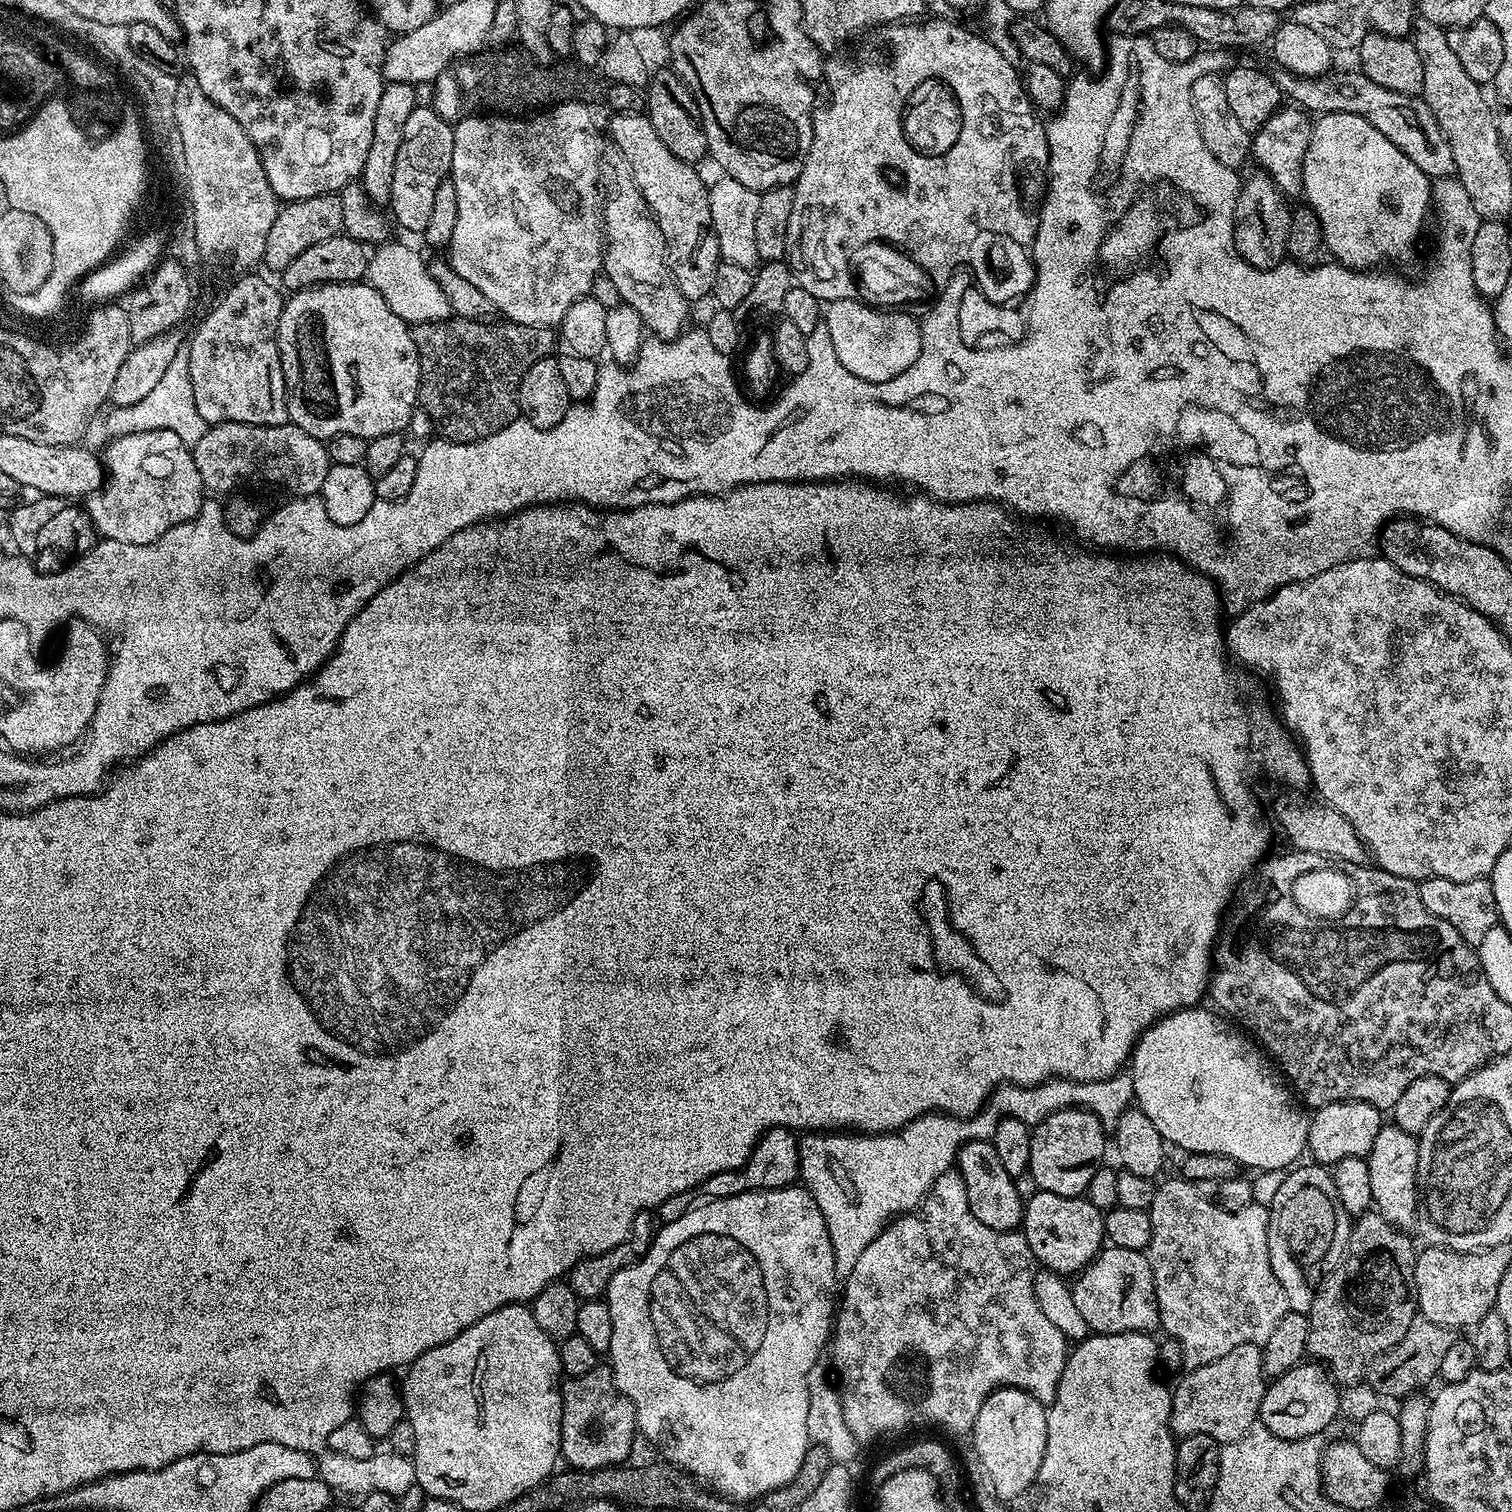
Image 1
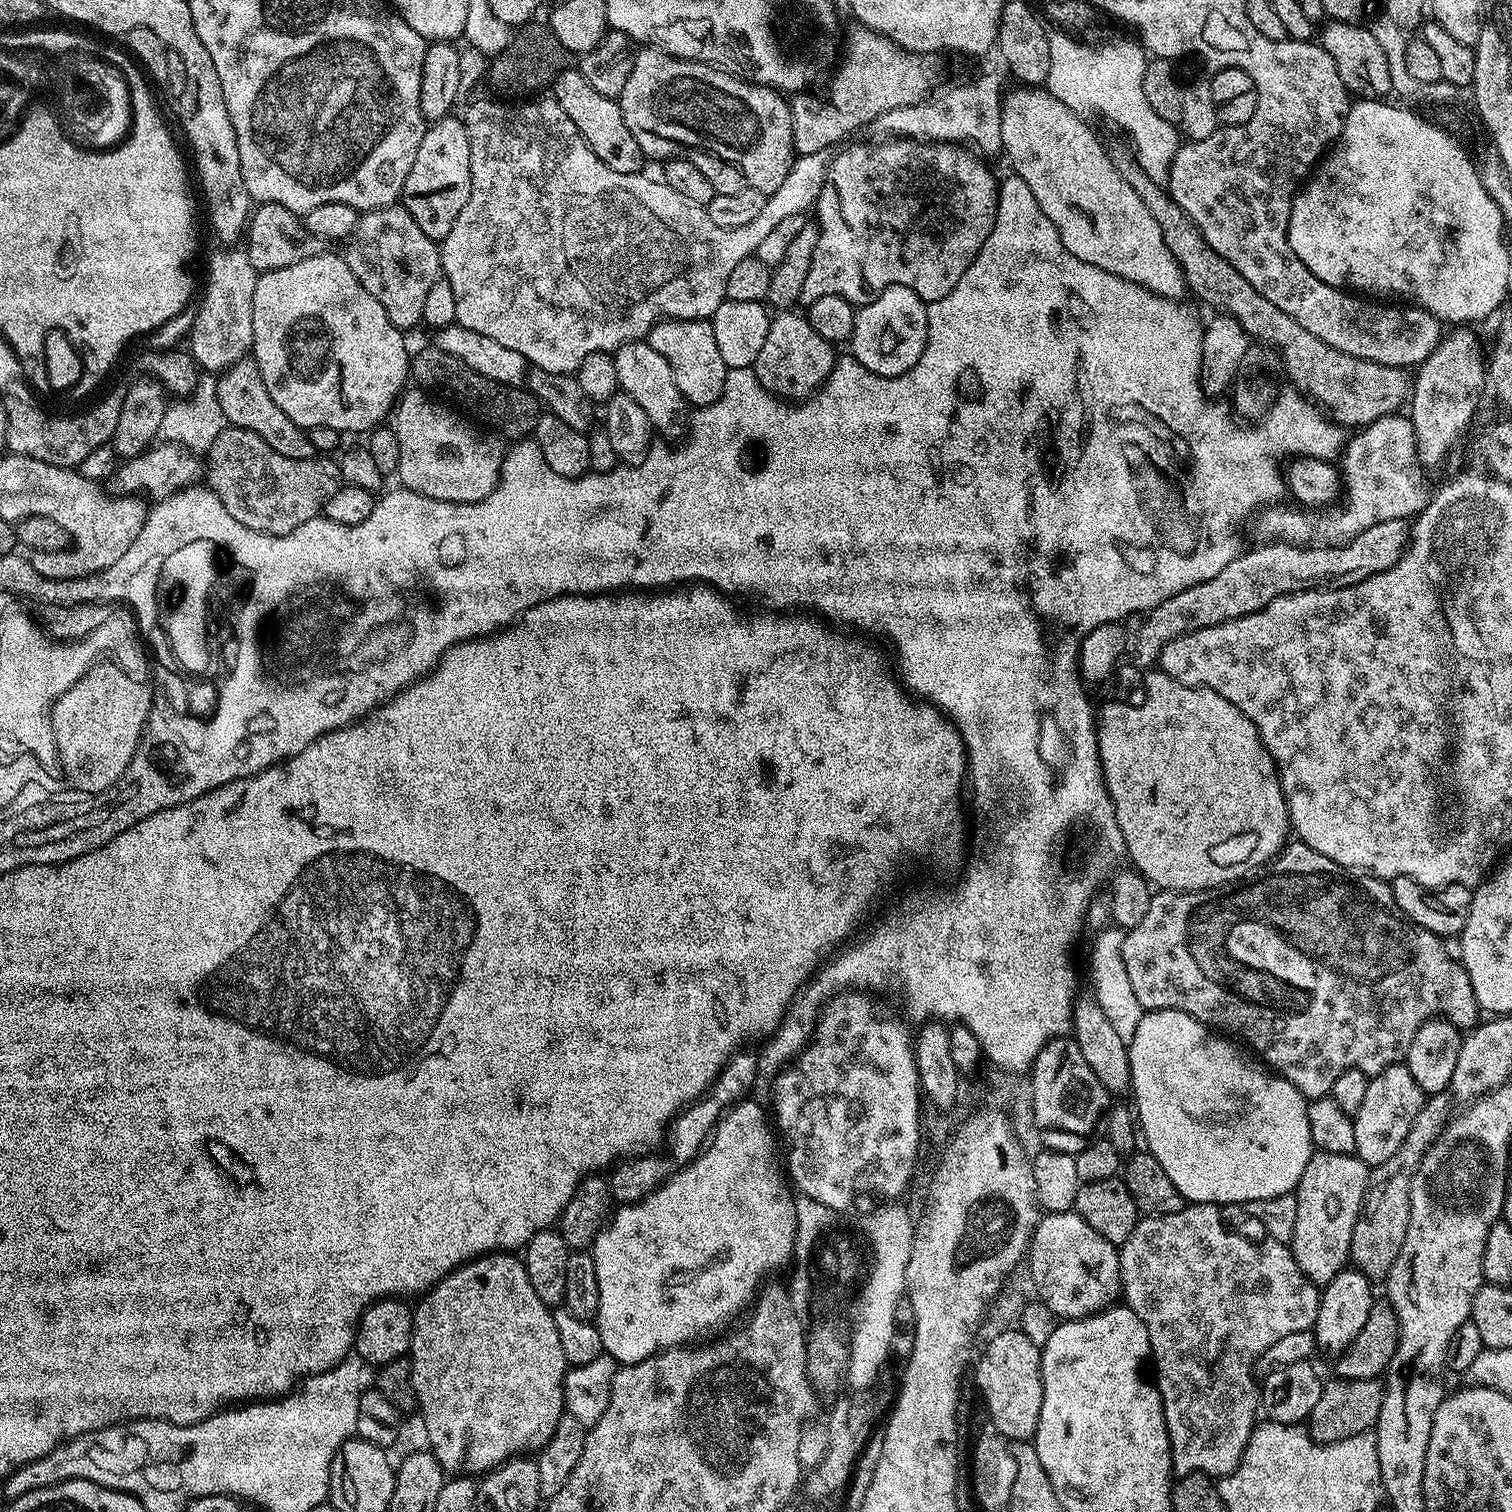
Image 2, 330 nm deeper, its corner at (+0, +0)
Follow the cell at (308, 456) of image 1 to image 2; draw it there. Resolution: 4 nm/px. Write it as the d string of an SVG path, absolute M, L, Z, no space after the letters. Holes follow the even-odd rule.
M226 426L206 453L206 484L232 518L255 532L285 536L315 519L342 484L339 463L328 456L310 459L283 457L258 434Z

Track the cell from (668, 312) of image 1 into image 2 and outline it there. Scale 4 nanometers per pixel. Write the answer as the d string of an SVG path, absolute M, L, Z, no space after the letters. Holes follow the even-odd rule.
M661 320L655 324L646 337L648 344L670 362L670 370L674 370L674 382L678 382L678 390L685 401L693 409L705 408L722 394L726 386L728 366L722 360L721 351L714 340L714 330L708 320Z

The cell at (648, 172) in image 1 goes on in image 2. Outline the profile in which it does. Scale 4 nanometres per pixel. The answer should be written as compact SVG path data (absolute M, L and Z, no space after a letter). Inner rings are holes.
M569 70L561 74L550 92L558 106L566 110L570 122L578 126L590 150L594 150L594 154L598 154L598 158L602 158L602 162L606 162L610 170L618 170L618 174L634 174L643 169L642 166L646 163L644 151L638 146L634 134L630 134L630 126L626 126L626 118L622 118L620 105L613 97L598 94L598 90L594 90L594 86L590 86L590 82L582 78L579 70Z

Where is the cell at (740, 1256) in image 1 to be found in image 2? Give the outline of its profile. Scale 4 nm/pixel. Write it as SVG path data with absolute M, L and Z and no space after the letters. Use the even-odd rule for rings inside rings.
M745 1098L733 1104L716 1121L714 1131L700 1155L695 1156L684 1168L676 1171L670 1179L665 1180L660 1187L655 1188L649 1196L642 1198L637 1204L617 1207L611 1213L604 1229L597 1234L596 1241L592 1243L590 1249L594 1258L594 1270L598 1274L598 1314L594 1323L598 1334L602 1334L605 1353L612 1356L617 1365L637 1364L663 1349L688 1346L693 1342L700 1342L723 1333L733 1323L731 1320L740 1311L743 1313L755 1301L762 1281L768 1278L763 1276L770 1275L775 1268L780 1268L792 1260L792 1247L796 1241L796 1201L790 1191L789 1181L778 1163L778 1140L774 1135L769 1113L766 1108L764 1113L764 1108L763 1103L752 1098Z

